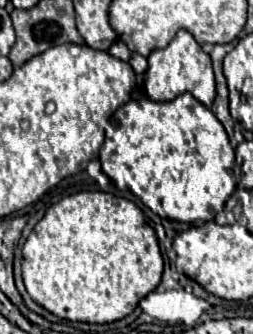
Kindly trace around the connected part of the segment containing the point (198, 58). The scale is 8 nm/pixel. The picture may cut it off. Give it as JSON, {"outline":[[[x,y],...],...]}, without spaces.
{"outline":[[[180,30],[166,48],[154,50],[148,56],[148,70],[146,70],[144,84],[146,84],[146,94],[158,102],[174,100],[176,96],[190,92],[196,100],[200,100],[204,106],[211,109],[216,98],[216,80],[212,72],[212,60],[200,48],[194,36],[186,30]]]}

